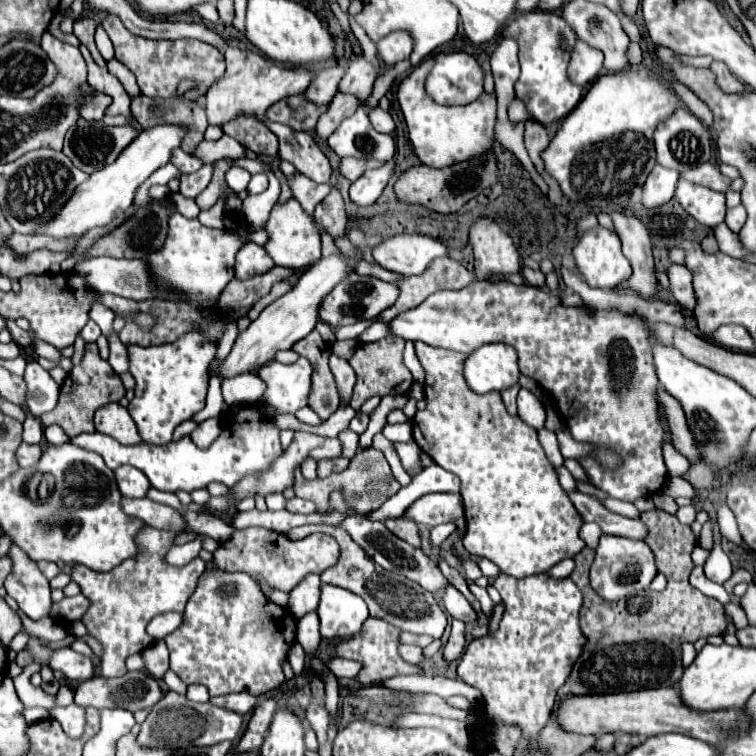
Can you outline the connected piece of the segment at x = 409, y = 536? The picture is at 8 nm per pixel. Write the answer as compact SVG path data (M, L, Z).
M397 517L397 519L387 519L383 523L385 523L385 527L393 535L397 535L403 541L407 541L409 545L413 545L413 547L419 547L421 545L421 539L419 539L419 531L417 531L417 523L415 521L405 519L405 517Z

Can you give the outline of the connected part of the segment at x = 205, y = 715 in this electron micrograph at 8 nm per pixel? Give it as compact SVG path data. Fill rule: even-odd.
M167 691L165 699L149 711L149 717L141 725L137 741L147 747L175 747L175 745L217 745L221 741L235 741L241 735L243 715L217 707L213 703L193 703L187 697Z

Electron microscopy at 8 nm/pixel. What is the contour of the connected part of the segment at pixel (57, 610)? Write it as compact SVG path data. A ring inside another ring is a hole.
M82 594L74 597L64 597L62 601L53 603L51 618L60 618L66 621L81 620L90 601Z

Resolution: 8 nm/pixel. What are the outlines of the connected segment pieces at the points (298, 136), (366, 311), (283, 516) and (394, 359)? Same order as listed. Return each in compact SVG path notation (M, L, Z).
M263 117L263 123L279 137L279 143L281 143L279 157L283 161L293 163L301 175L313 179L315 183L329 181L331 177L329 159L319 149L311 133L301 133L281 123L271 123L267 117Z
M351 275L349 283L341 283L341 287L335 287L325 303L321 303L321 321L327 323L329 327L341 327L341 325L351 325L357 319L373 319L381 311L389 309L399 297L399 287L393 283L385 283L377 277L363 277L363 275Z
M247 511L247 513L237 513L237 517L233 519L233 527L235 529L247 529L247 527L265 527L271 529L275 533L285 533L297 525L305 525L305 523L323 523L323 525L339 525L341 523L341 515L321 515L321 513L313 513L313 515L293 515L289 511Z
M383 337L375 343L363 343L355 349L353 357L349 359L349 365L353 367L353 371L357 373L357 383L353 389L353 397L351 397L351 407L355 411L359 411L359 407L371 399L373 395L395 395L395 393L407 393L409 387L413 385L413 377L409 373L409 369L403 365L403 339L393 339L393 337Z

